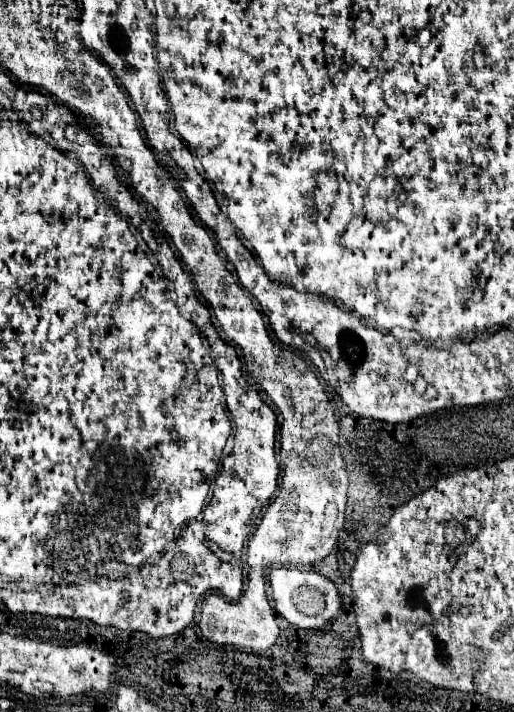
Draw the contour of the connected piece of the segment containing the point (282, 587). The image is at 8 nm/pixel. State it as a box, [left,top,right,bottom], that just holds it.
[268,567,344,629]

